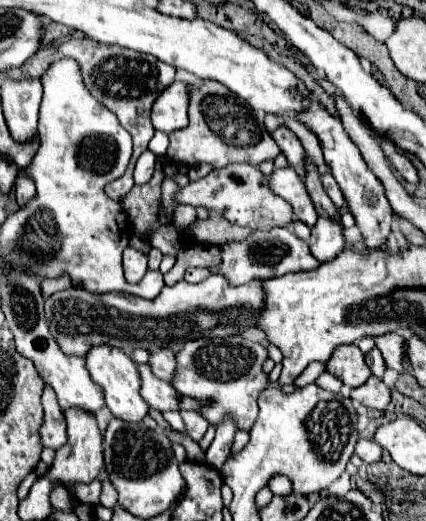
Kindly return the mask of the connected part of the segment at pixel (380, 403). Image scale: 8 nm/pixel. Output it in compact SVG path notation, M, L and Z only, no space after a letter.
M371 376L363 386L351 390L351 398L359 400L367 408L385 410L391 402L391 388L377 376Z

